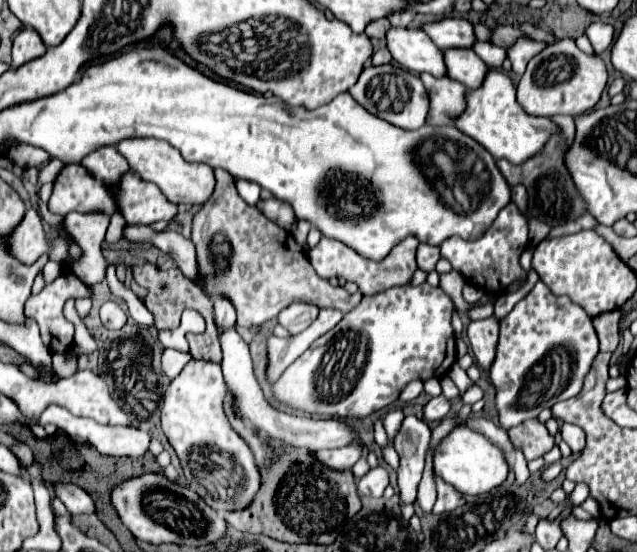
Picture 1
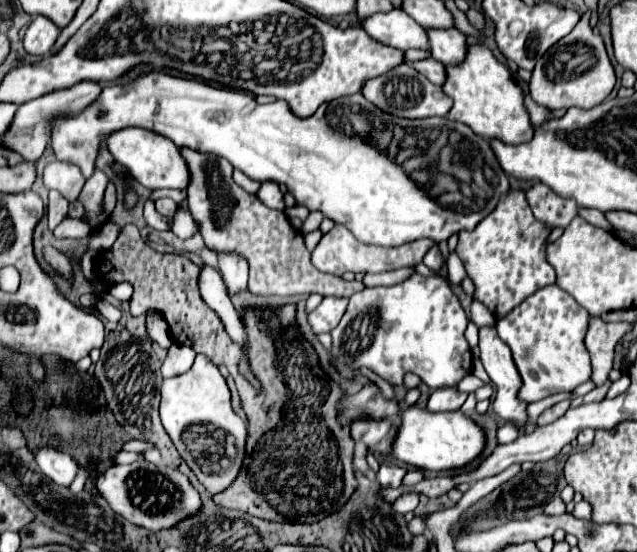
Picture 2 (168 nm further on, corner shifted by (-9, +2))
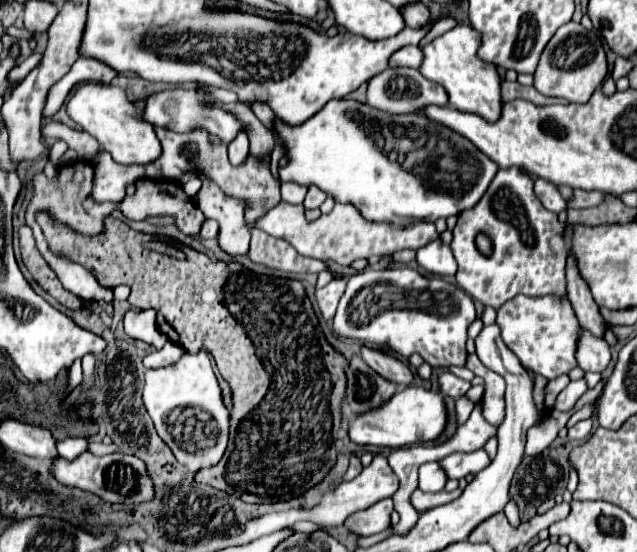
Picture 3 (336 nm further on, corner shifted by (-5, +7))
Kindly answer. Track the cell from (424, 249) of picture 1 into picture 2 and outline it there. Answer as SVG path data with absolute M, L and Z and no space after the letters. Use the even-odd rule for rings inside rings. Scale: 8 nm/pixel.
M435 245L435 247L431 247L431 249L427 251L427 255L423 257L423 263L425 263L431 271L439 273L439 269L443 267L443 255L441 255L441 251L439 251L439 247L437 247L437 245Z

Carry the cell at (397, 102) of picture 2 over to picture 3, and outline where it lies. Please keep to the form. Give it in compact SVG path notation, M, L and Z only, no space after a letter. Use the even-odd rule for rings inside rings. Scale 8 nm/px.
M387 68L369 80L367 104L377 110L391 112L391 114L411 114L411 112L419 112L431 104L445 106L447 92L439 84L433 84L431 80L423 78L423 74L419 74L419 70L415 70L415 68ZM409 78L411 78L411 92L409 92Z

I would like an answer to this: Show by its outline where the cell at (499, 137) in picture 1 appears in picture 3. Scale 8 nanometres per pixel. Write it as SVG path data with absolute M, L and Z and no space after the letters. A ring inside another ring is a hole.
M455 26L453 30L445 32L443 36L435 38L431 44L423 48L425 60L419 72L431 82L441 84L447 90L449 94L447 106L459 112L479 114L481 118L487 118L489 122L497 122L503 108L501 76L497 72L497 66L491 66L489 62L483 62L477 56L479 46L481 46L479 32L475 32L471 26Z

